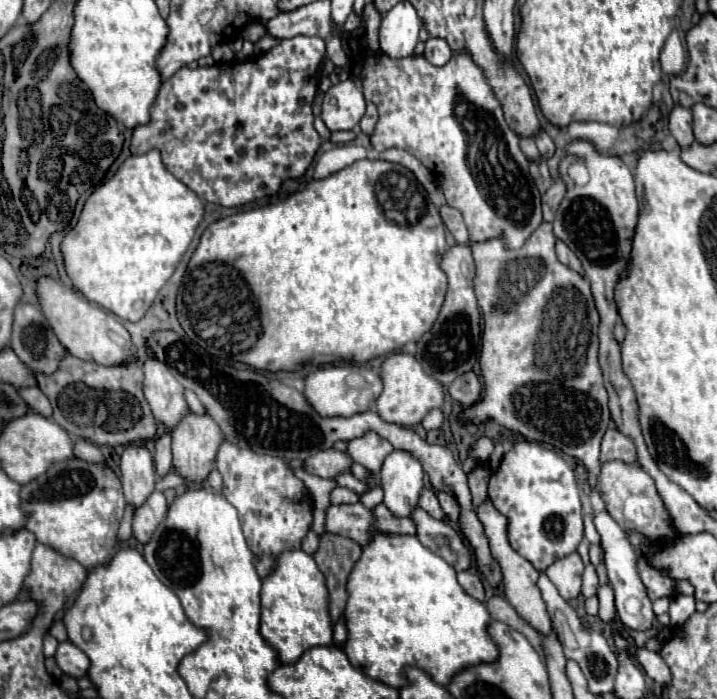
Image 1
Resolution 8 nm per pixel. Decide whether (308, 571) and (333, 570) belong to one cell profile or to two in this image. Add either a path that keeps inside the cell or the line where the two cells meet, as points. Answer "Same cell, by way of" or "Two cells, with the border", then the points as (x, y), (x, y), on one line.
Two cells, with the border (313, 556), (317, 567), (325, 575), (329, 590), (329, 611), (334, 622)

